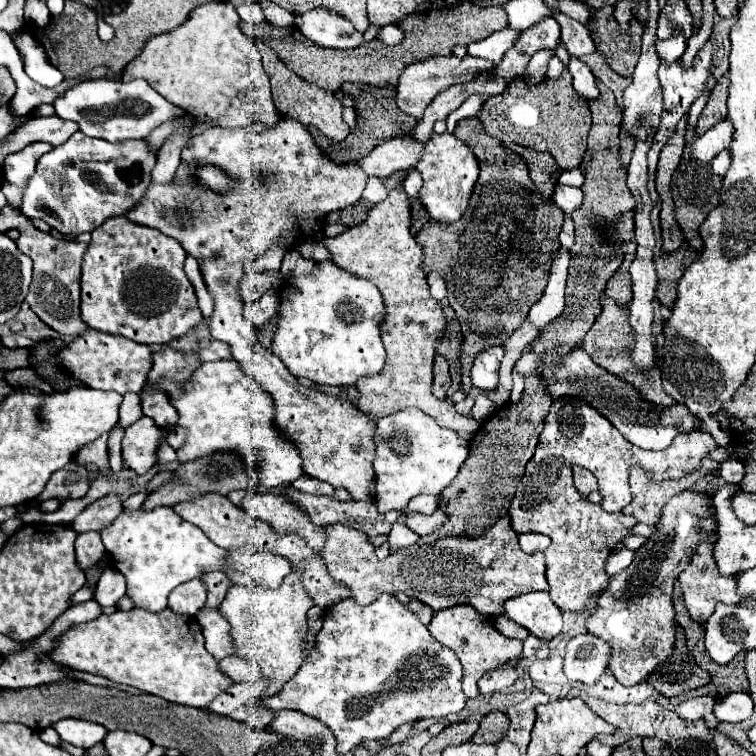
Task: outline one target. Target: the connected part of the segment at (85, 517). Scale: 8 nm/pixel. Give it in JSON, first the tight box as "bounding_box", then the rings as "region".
{"bounding_box":[70,494,122,532],"region":[[[108,494],[102,496],[100,500],[92,502],[90,506],[86,506],[76,520],[70,524],[72,530],[76,532],[88,532],[88,530],[102,530],[104,526],[108,526],[122,510],[122,502],[116,494]]]}

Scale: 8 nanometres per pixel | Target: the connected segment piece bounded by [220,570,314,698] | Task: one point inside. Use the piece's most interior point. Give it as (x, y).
(268, 624)

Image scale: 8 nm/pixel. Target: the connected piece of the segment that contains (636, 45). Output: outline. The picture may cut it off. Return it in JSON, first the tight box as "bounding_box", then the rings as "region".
{"bounding_box":[588,8,644,76],"region":[[[602,8],[588,24],[596,50],[608,60],[614,72],[630,76],[640,58],[640,38],[644,26],[638,18],[632,18],[628,28],[622,28],[614,18],[614,8]]]}

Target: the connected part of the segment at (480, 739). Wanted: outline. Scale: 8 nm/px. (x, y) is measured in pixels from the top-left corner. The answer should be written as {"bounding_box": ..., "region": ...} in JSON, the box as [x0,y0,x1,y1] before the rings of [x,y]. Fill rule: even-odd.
{"bounding_box":[472,710,508,744],"region":[[[494,710],[494,712],[490,712],[490,714],[486,714],[482,718],[480,728],[474,734],[472,742],[474,744],[496,744],[496,742],[500,742],[504,738],[506,730],[508,730],[508,716]]]}

